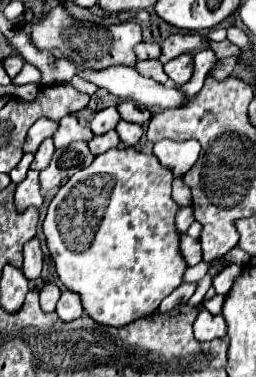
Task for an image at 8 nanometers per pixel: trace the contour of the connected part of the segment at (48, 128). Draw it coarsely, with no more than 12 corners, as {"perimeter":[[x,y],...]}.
{"perimeter":[[40,118],[28,130],[24,152],[36,152],[56,132],[56,122]]}

